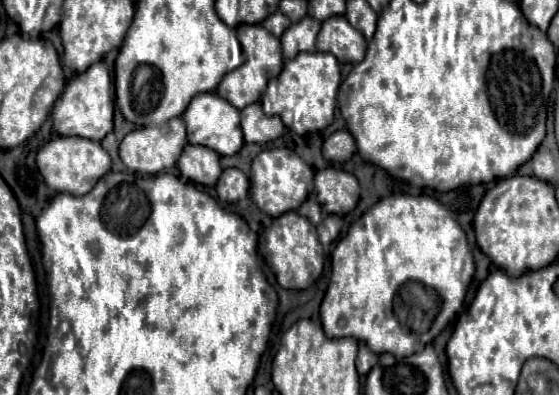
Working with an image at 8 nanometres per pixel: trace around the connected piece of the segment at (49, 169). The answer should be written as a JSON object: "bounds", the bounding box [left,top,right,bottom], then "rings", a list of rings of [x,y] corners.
{"bounds":[37,135,111,195],"rings":[[[57,135],[47,145],[43,145],[41,151],[37,153],[37,169],[43,175],[49,189],[65,191],[71,195],[85,195],[105,173],[109,173],[111,157],[101,147],[101,143],[95,143],[91,139],[75,139],[75,137]]]}

